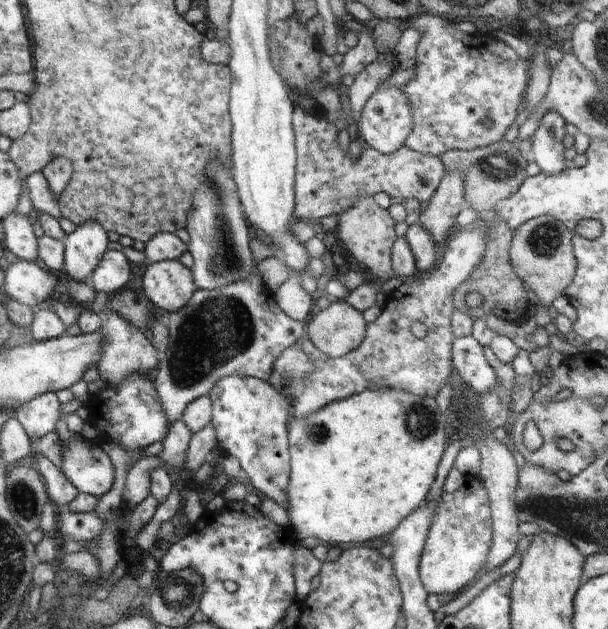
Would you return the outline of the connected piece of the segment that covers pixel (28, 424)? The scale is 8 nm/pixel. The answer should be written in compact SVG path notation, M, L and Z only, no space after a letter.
M48 392L36 396L28 404L18 409L17 417L22 421L26 432L29 432L33 442L40 442L50 432L56 432L60 424L60 408L62 404L56 392Z

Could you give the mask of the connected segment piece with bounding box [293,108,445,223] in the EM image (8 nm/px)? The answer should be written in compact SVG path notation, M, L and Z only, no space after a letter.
M298 108L293 112L297 140L296 204L297 218L315 222L317 218L348 210L362 196L386 192L393 201L414 199L425 206L445 175L442 161L404 146L392 154L364 148L357 159L344 152L338 142L340 130L326 118Z

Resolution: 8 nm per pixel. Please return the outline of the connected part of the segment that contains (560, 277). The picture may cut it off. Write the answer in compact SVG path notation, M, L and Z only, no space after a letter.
M554 216L536 217L526 221L522 226L514 230L513 246L510 251L512 265L518 276L526 283L526 288L534 291L539 303L551 308L552 300L565 294L565 291L573 283L577 272L577 256L573 250L573 232L566 228L562 221Z

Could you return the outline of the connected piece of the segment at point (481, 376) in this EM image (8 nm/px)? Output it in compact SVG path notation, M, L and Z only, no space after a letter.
M471 336L455 338L453 363L457 377L478 394L496 386L497 375L484 356L481 344Z

